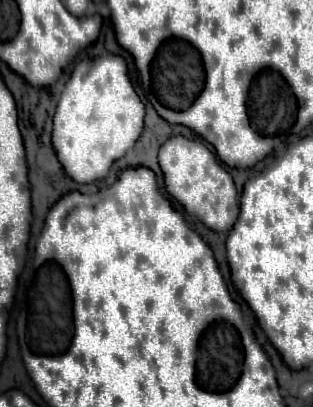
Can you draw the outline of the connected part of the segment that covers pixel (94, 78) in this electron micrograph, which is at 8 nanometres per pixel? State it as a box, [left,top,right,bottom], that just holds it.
[52,48,144,184]

